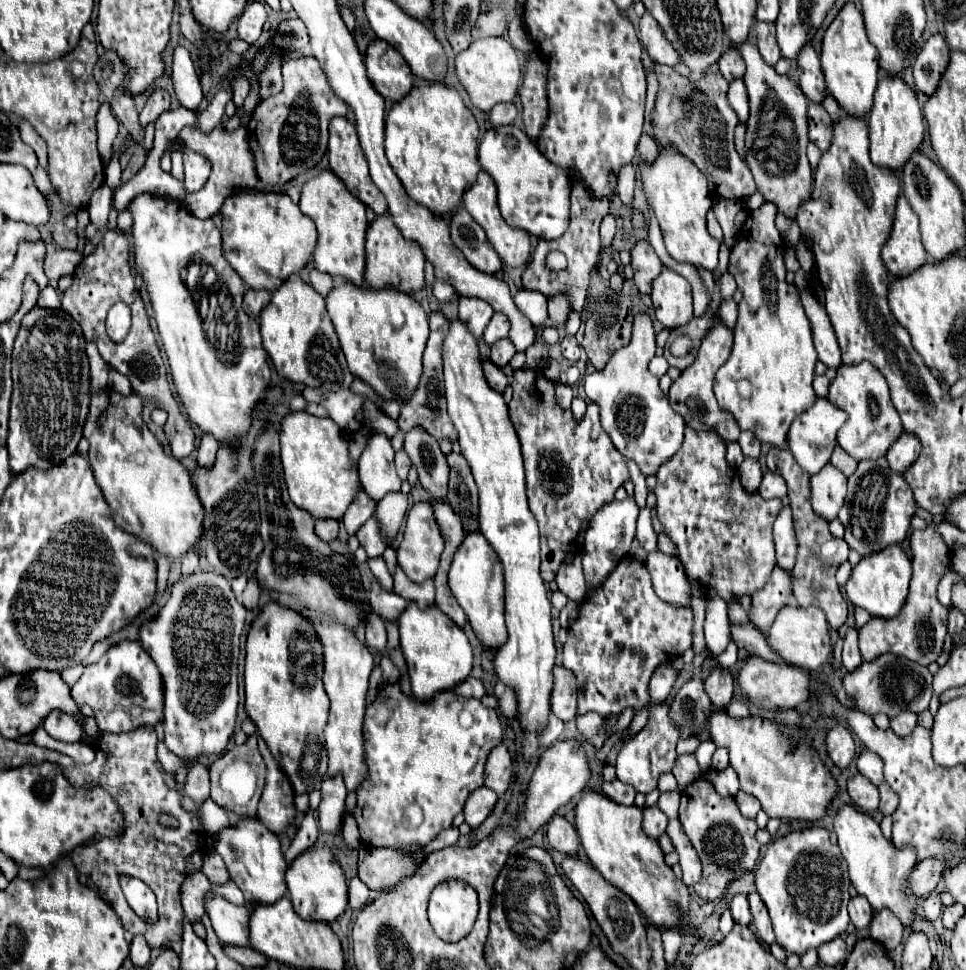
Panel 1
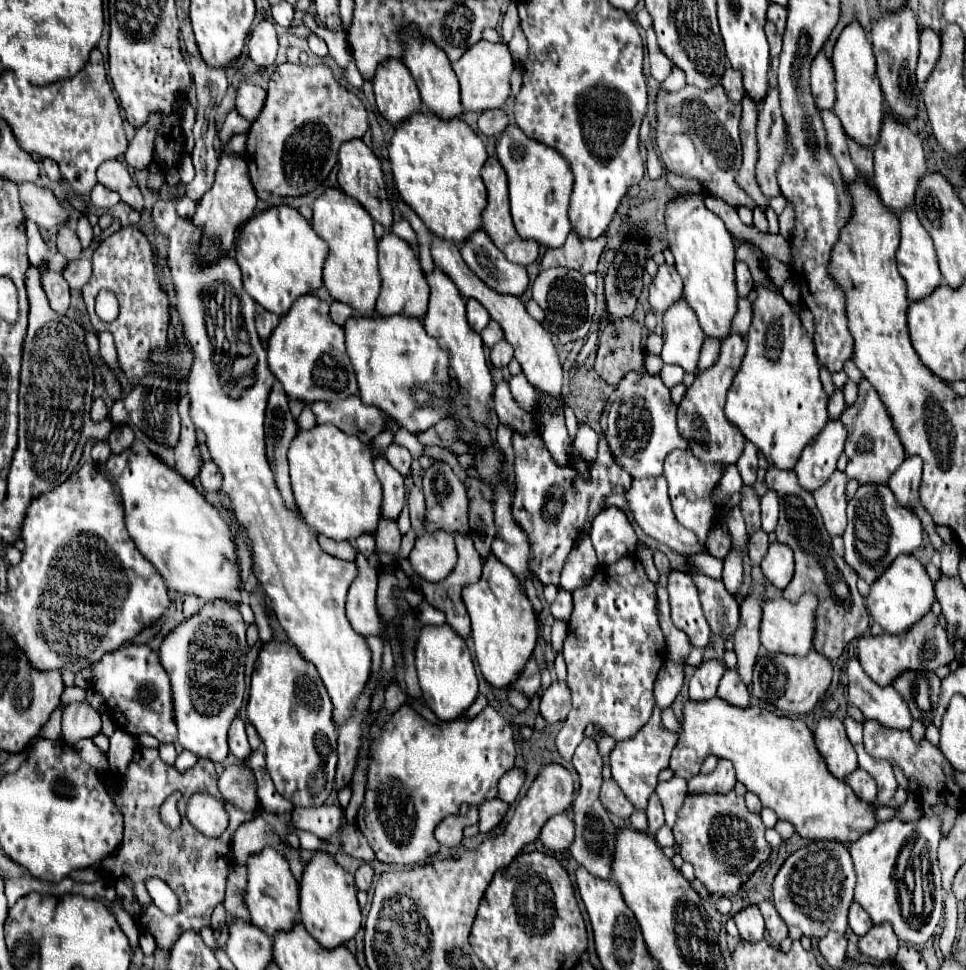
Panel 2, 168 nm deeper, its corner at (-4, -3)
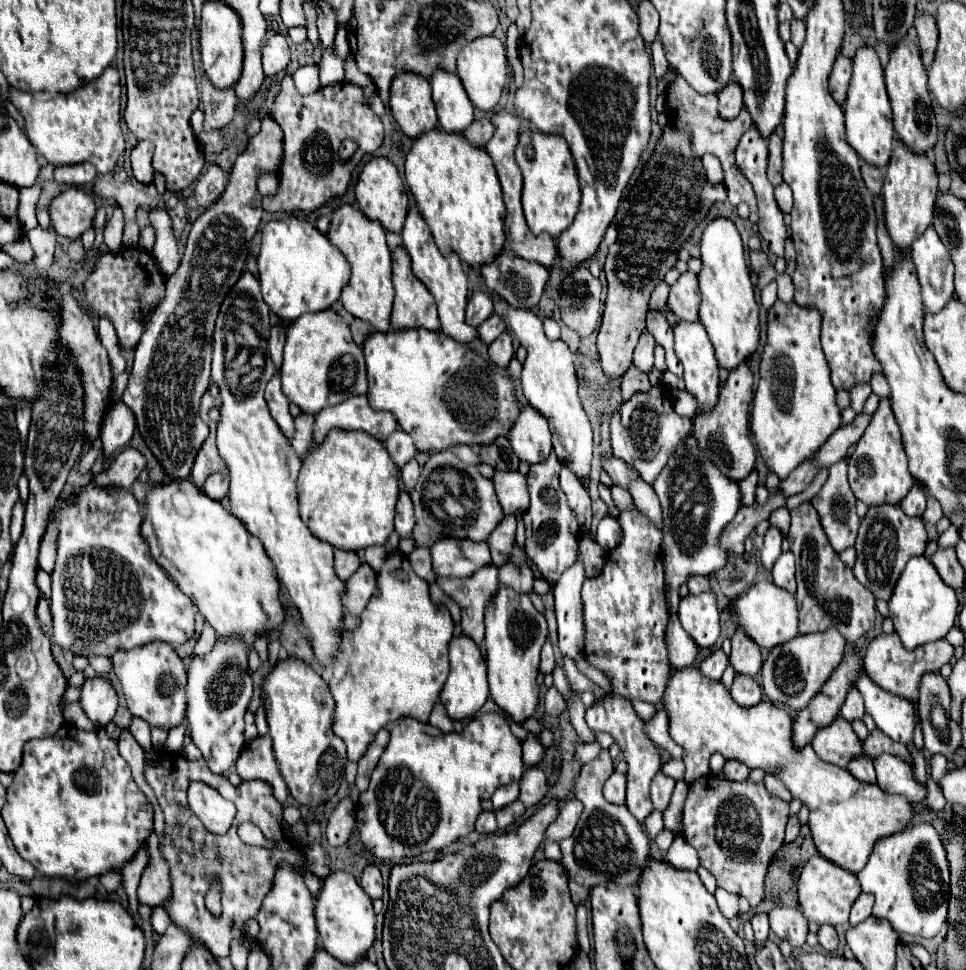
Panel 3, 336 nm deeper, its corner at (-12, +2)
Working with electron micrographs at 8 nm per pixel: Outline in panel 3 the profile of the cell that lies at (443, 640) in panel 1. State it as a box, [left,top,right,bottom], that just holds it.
[441,636,489,720]

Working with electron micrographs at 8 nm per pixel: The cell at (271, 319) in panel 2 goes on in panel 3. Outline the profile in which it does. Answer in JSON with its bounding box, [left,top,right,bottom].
[269,326,285,372]

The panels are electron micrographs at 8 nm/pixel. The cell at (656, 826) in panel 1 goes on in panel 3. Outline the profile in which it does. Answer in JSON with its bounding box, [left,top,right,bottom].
[651,772,675,812]

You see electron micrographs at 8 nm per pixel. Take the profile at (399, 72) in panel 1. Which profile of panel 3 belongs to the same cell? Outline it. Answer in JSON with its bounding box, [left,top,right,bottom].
[389,74,437,140]

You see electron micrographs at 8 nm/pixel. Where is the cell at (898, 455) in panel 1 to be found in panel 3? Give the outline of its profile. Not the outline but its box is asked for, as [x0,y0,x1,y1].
[901,484,925,518]

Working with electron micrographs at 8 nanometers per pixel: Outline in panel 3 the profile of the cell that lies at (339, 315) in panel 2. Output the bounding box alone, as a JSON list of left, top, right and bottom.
[351,320,371,346]

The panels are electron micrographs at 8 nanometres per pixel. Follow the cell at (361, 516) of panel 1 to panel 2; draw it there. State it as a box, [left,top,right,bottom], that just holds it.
[355,533,375,557]

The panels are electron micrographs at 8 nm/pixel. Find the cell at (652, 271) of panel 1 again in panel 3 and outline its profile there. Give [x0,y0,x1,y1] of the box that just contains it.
[669,272,699,322]

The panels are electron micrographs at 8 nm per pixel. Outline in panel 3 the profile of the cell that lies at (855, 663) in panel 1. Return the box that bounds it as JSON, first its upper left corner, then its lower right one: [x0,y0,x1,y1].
[857,674,917,744]

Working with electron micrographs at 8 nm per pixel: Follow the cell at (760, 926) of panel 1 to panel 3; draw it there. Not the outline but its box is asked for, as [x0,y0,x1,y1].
[769,906,807,948]

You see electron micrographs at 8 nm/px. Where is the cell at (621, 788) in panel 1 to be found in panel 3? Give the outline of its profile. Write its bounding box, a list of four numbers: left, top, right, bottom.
[603,772,627,804]

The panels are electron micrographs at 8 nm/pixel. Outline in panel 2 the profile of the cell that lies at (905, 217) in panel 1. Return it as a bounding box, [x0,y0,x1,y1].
[897,207,943,301]

